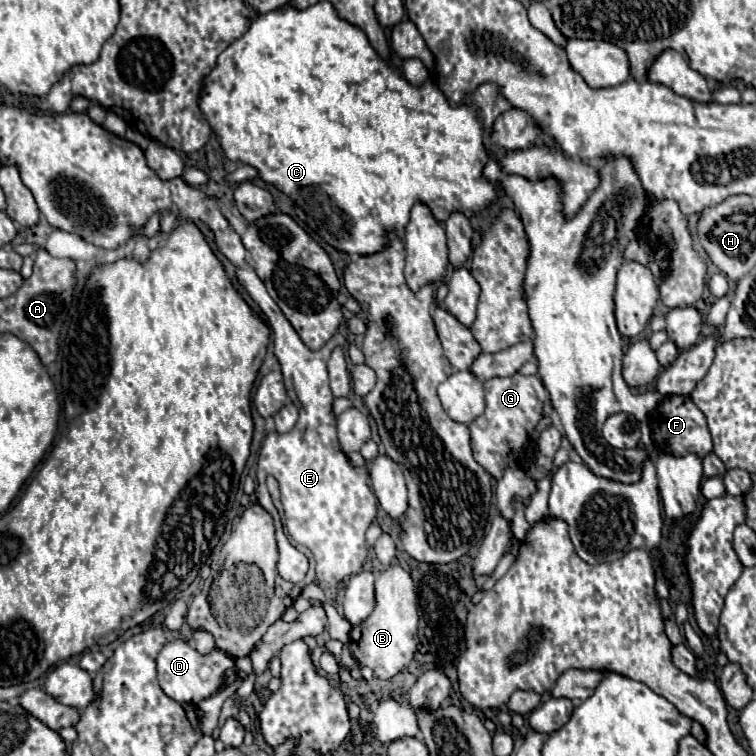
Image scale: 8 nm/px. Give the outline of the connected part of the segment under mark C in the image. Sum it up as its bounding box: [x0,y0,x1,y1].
[201,2,601,256]

